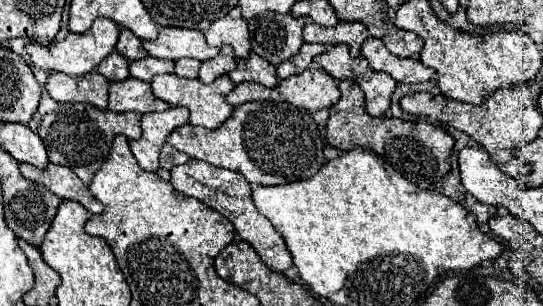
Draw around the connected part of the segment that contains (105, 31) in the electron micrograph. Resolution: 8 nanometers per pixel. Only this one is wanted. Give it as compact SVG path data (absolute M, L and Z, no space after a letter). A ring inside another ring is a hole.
M97 19L89 31L85 33L69 33L61 43L57 45L49 45L49 47L43 47L43 45L37 45L37 43L29 43L25 49L31 57L31 63L39 69L45 69L49 73L67 73L71 77L81 77L89 71L93 71L113 49L115 49L115 43L117 43L117 37L119 37L119 25L113 23L111 19Z

